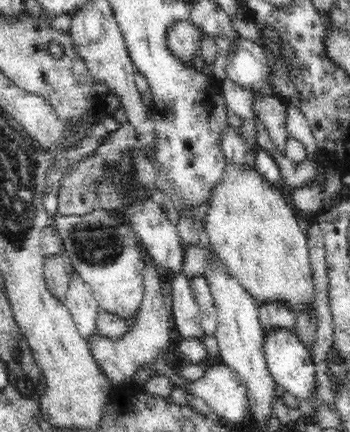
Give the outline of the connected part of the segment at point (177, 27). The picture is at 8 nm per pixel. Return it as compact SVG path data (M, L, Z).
M176 21L169 28L169 49L182 63L193 65L193 59L199 53L203 32L190 21Z

